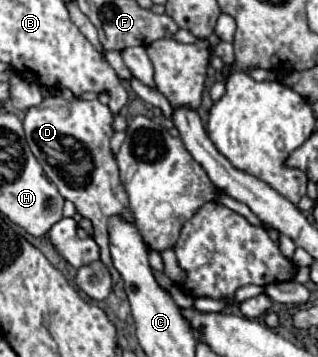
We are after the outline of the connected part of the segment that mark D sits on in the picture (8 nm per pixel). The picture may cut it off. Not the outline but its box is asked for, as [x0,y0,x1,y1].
[23,96,135,278]

